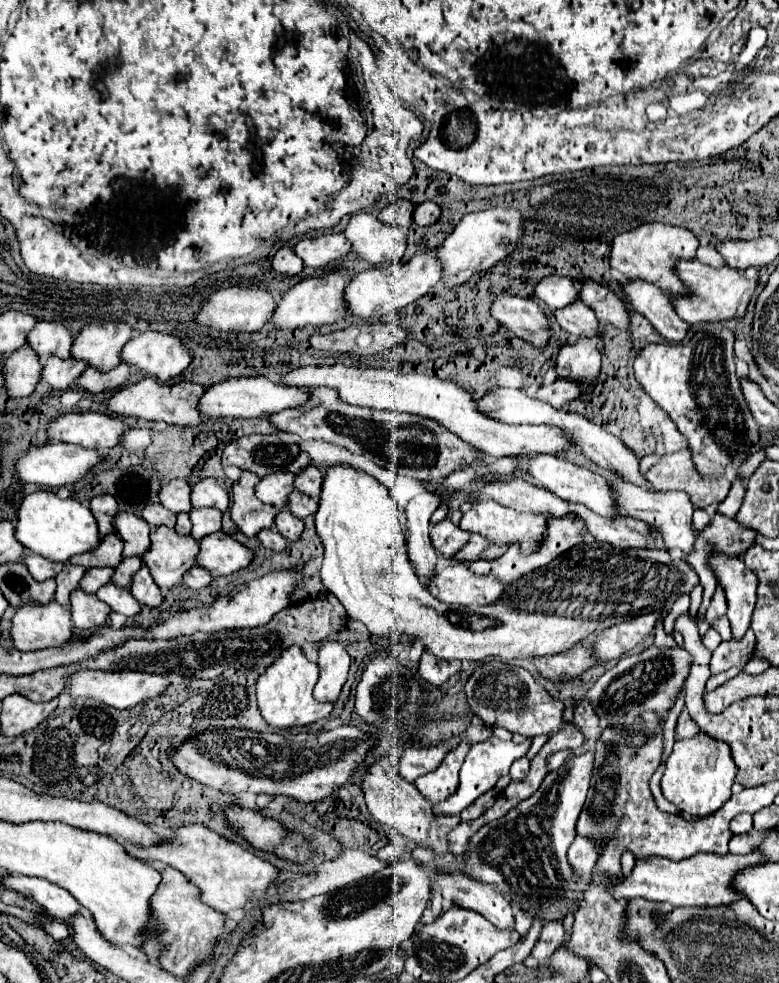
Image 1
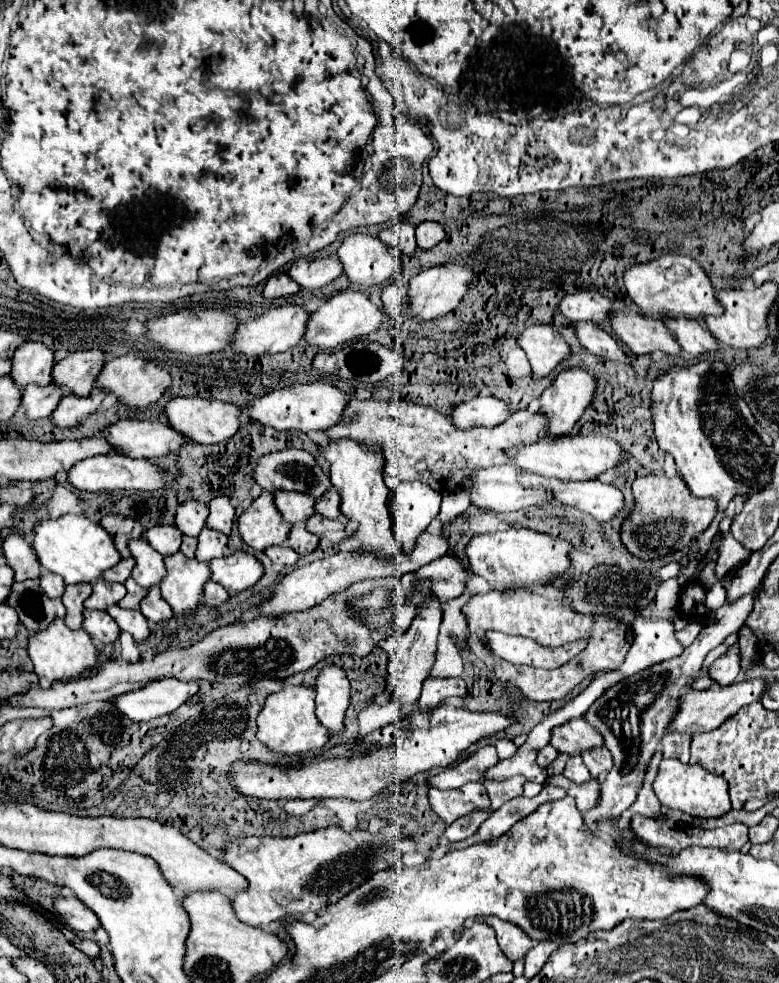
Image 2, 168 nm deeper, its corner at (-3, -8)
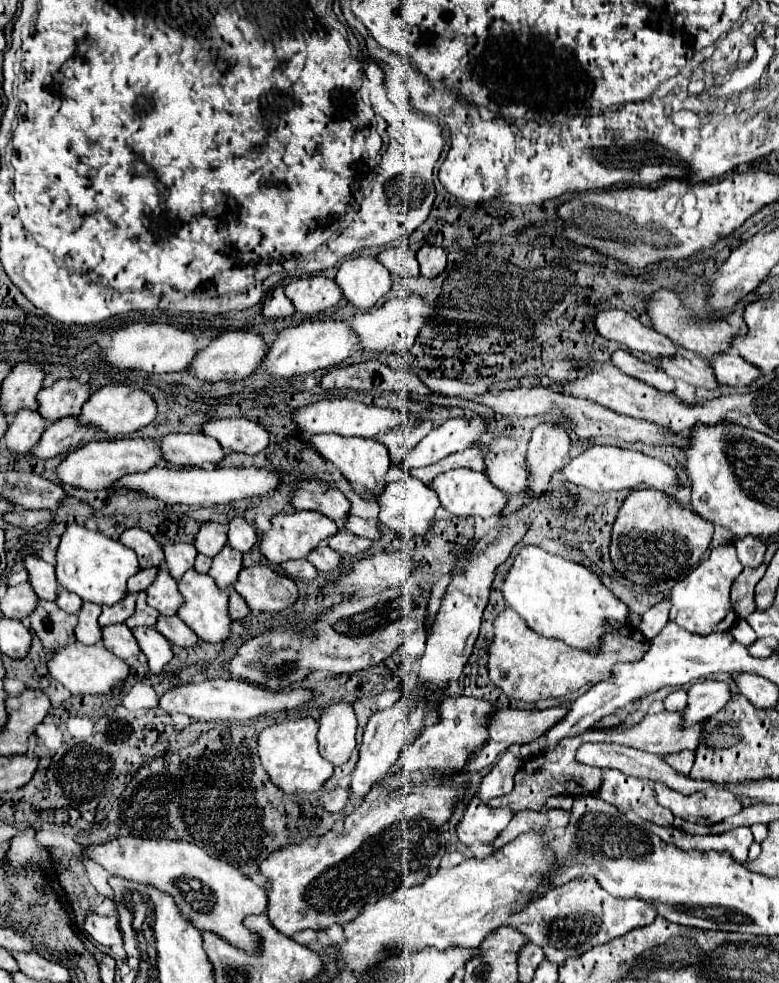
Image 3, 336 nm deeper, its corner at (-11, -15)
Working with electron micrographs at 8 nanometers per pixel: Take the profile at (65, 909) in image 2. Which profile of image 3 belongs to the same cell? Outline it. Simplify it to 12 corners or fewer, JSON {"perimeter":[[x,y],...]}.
{"perimeter":[[91,913],[85,933],[105,947],[123,945],[119,921]]}

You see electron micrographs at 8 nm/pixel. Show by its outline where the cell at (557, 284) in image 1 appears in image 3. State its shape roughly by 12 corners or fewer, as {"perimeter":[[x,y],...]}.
{"perimeter":[[601,311],[595,327],[605,339],[657,361],[675,345],[627,311]]}

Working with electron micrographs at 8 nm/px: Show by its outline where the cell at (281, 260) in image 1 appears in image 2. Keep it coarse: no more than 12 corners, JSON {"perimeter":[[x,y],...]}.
{"perimeter":[[277,272],[267,280],[263,294],[279,298],[295,294],[299,284],[285,272]]}

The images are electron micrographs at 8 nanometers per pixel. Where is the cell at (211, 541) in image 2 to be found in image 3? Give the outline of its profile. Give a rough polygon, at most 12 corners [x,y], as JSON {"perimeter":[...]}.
{"perimeter":[[229,545],[213,557],[209,575],[219,589],[233,587],[243,555]]}

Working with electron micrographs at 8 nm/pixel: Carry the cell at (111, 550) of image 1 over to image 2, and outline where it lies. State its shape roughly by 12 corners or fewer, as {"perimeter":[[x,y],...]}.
{"perimeter":[[121,560],[103,572],[109,582],[125,582],[131,576],[135,560]]}

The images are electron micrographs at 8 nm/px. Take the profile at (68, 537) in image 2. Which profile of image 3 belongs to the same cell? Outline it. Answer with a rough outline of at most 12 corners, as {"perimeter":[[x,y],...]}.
{"perimeter":[[71,525],[61,537],[59,585],[115,605],[139,571],[135,551]]}

